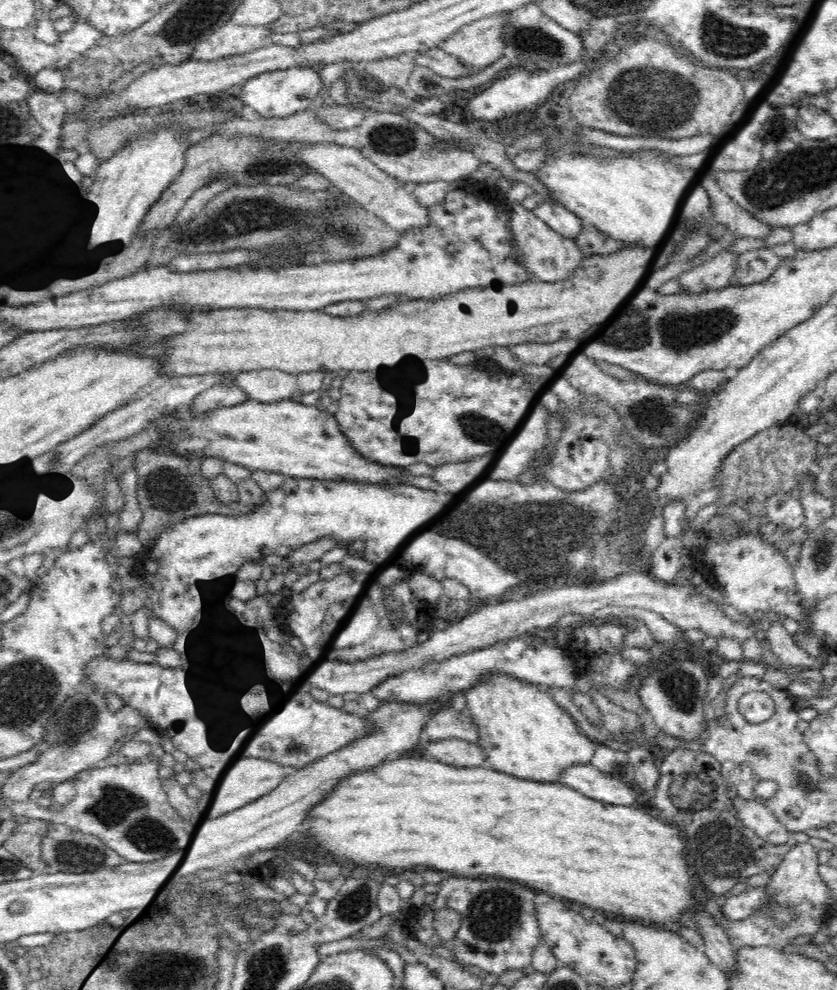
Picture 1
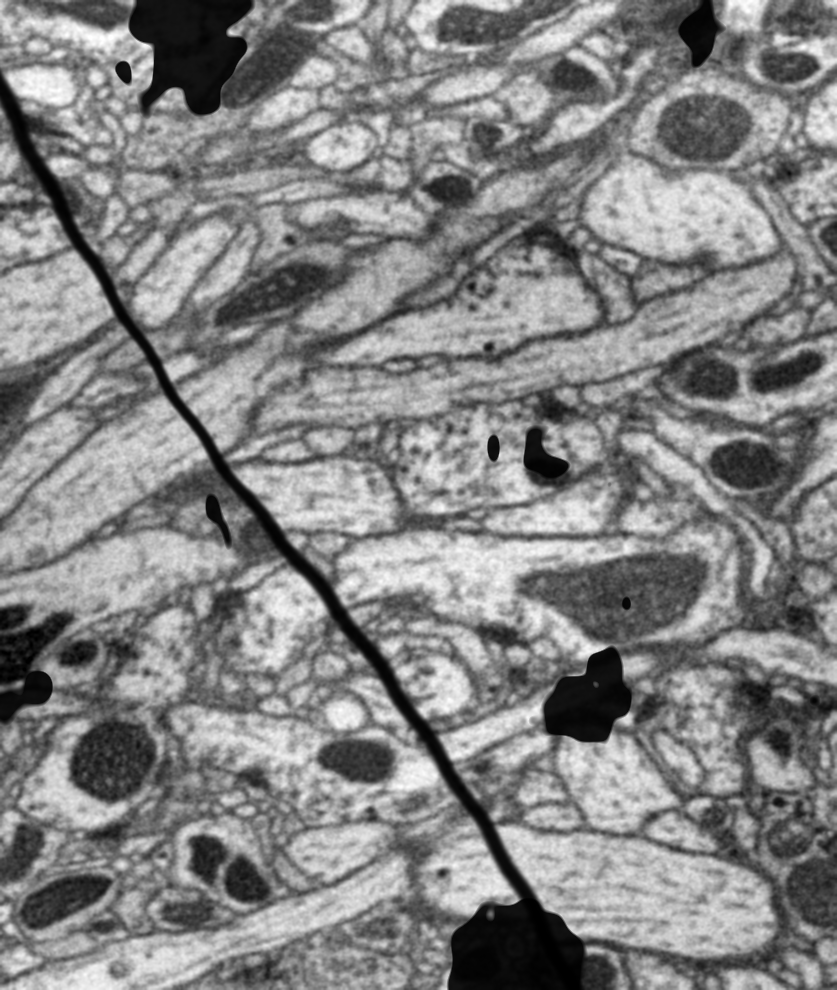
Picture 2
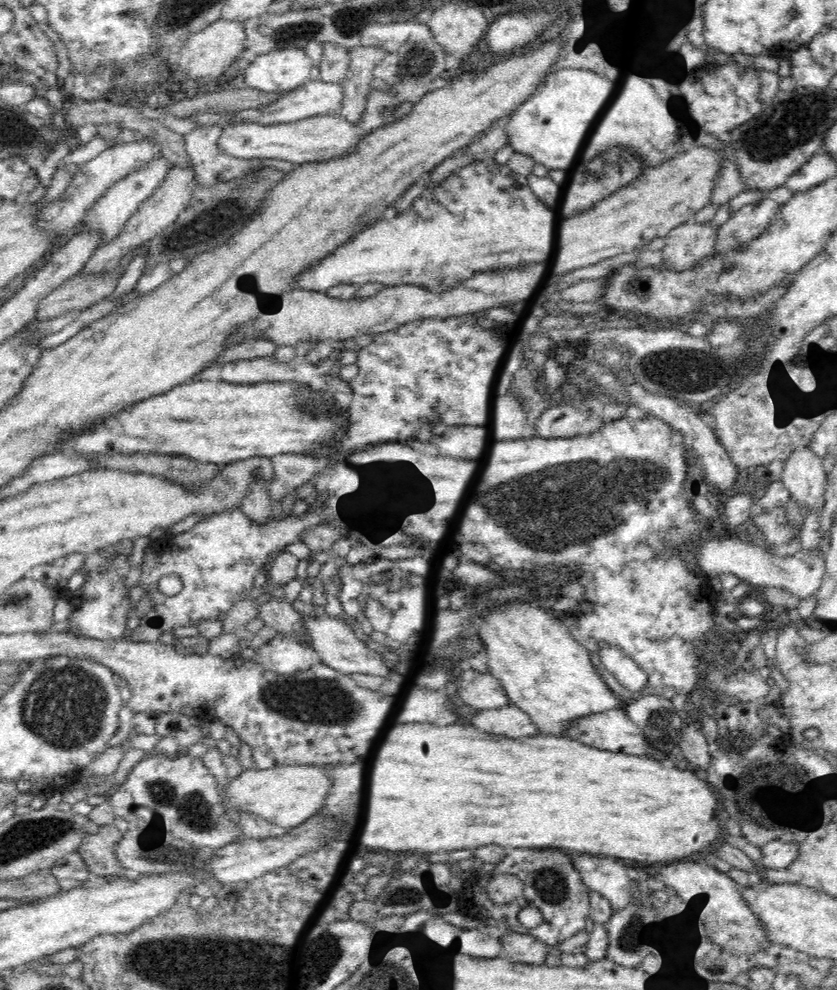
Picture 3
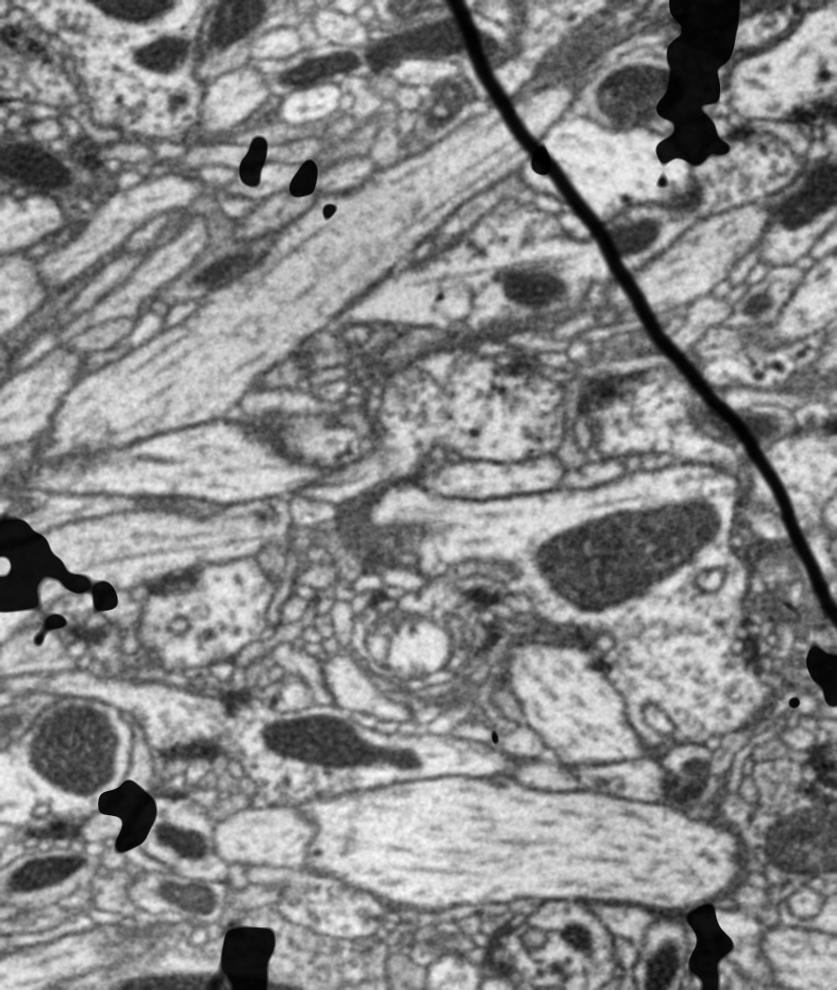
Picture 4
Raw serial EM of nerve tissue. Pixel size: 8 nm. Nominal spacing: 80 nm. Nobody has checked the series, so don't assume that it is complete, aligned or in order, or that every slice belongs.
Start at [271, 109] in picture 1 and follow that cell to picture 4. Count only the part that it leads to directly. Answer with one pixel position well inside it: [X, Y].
[312, 104]

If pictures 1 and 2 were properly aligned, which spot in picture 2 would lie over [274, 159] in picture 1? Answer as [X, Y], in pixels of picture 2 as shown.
[336, 218]

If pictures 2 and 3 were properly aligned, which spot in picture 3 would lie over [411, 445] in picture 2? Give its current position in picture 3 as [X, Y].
[365, 367]

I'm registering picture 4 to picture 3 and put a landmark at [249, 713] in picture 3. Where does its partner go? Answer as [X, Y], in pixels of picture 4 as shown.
[252, 753]

